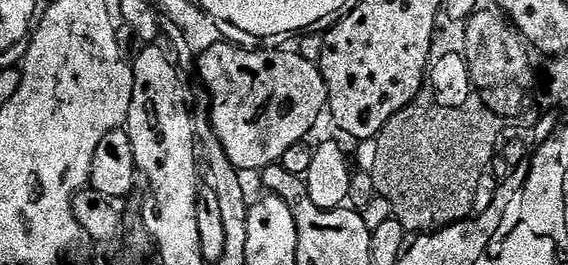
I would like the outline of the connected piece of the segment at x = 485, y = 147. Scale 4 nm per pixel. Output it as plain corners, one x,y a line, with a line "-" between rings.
414,99
409,106
403,106
393,118
389,118
388,122
380,133
374,139
376,145
376,155
372,158
372,166
370,166
370,173
373,178
373,188
375,193
381,198
384,197
388,201
391,217
396,218
403,224
405,231
412,232
435,232
443,230
445,226
451,226
453,222
462,221
473,213
472,205
476,202
476,188
480,184
480,176
484,169
492,162
492,157
496,154
496,141
499,143
502,138
502,119
494,112
490,112
490,108
480,110
478,114
466,114
466,120
444,120
446,116
442,112
438,114
424,114
424,100
419,102

